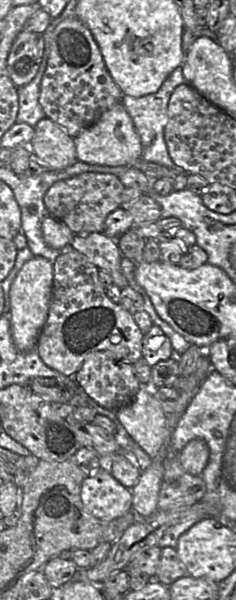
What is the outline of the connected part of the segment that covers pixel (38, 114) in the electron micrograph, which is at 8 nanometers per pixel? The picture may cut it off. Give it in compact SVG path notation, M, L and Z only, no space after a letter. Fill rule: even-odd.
M47 63L40 64L39 70L33 80L22 87L17 88L19 111L18 123L27 123L35 128L35 125L46 117L40 104L40 90Z

